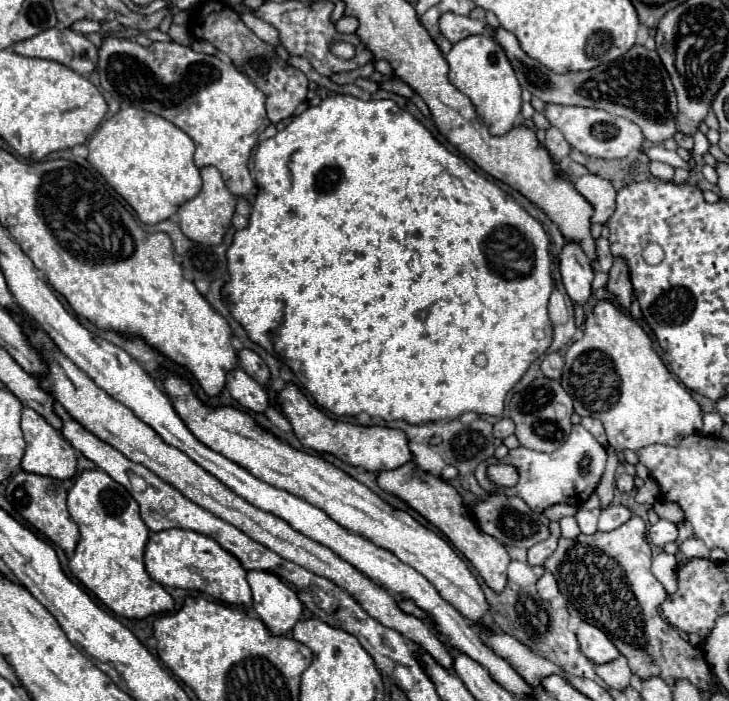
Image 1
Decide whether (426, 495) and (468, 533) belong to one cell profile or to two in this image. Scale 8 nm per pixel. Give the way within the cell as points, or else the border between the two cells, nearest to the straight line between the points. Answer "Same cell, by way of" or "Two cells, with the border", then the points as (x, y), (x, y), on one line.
Same cell, by way of (429, 505)

